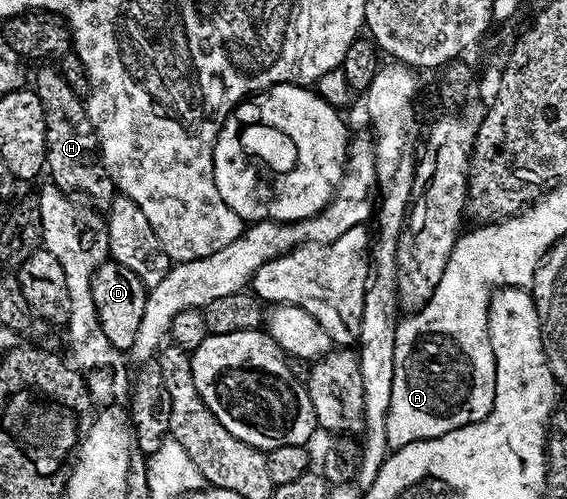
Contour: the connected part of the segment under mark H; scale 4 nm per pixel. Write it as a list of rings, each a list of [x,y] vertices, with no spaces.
[[[58,67],[36,68],[39,69],[35,72],[33,90],[43,103],[47,168],[49,173],[51,172],[50,183],[56,184],[65,193],[86,198],[92,205],[110,205],[117,195],[117,189],[111,180],[111,175],[103,167],[103,157],[99,155],[99,139],[93,130],[93,122],[87,113],[84,97],[73,94],[73,86],[65,82]]]

